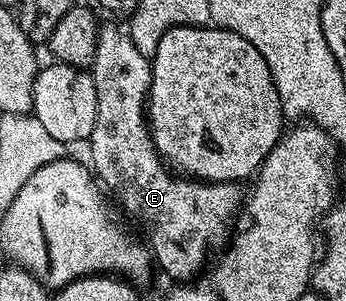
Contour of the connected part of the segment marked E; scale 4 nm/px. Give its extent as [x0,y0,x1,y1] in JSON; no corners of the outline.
[88,25,244,280]

